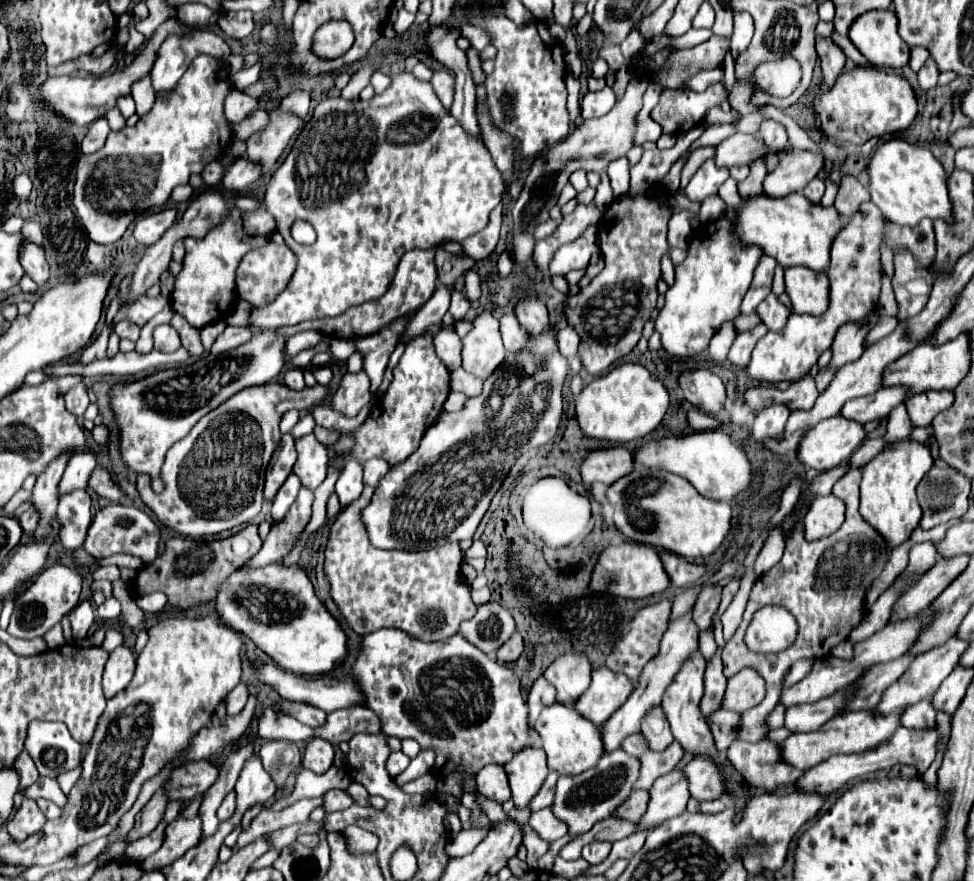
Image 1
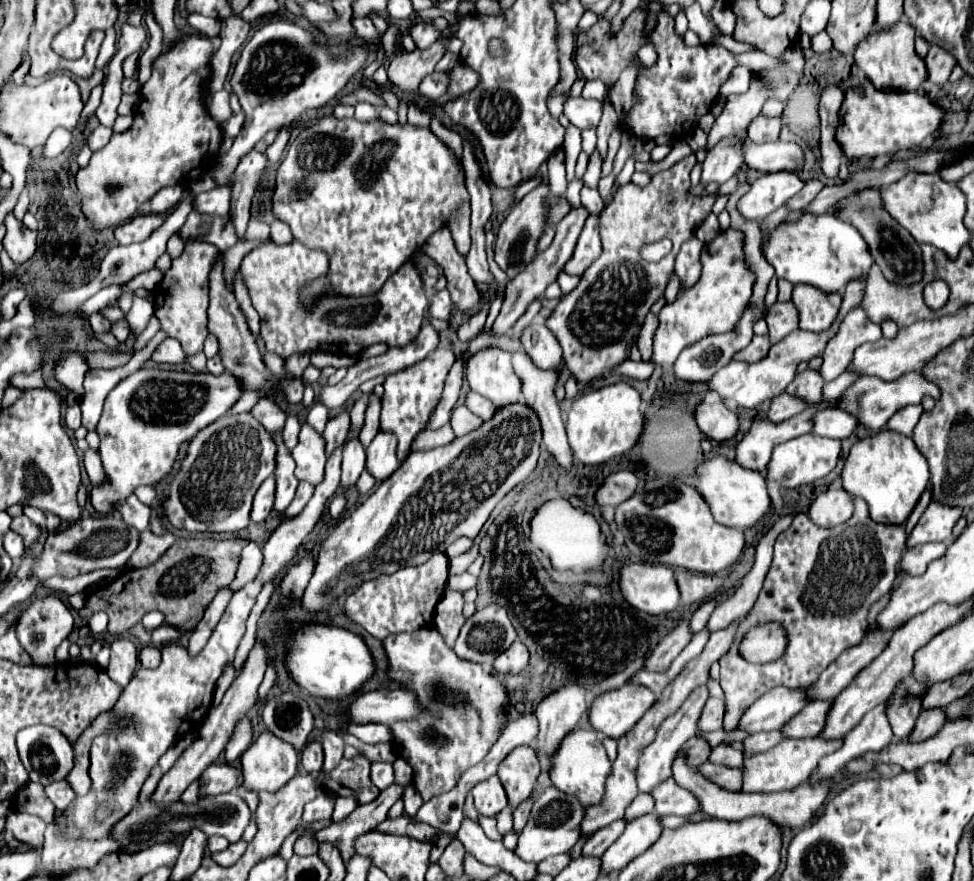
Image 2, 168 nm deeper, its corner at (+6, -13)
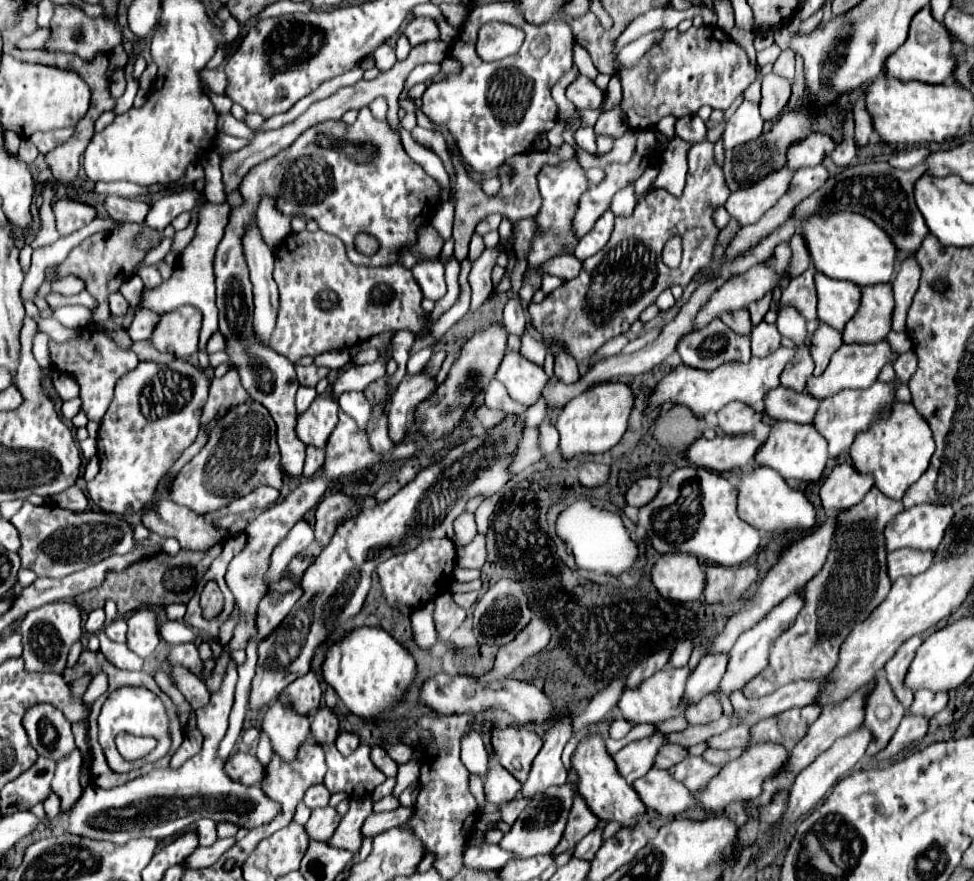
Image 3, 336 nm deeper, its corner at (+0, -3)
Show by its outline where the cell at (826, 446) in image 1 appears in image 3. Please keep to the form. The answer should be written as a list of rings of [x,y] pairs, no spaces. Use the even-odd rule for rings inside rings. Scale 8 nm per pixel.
[[[776,421],[770,425],[768,437],[766,441],[760,445],[760,449],[756,451],[756,459],[754,465],[760,467],[770,467],[776,469],[784,479],[802,479],[802,481],[818,481],[828,453],[826,453],[826,439],[812,427],[812,425],[800,425],[800,423],[792,423],[792,421]]]

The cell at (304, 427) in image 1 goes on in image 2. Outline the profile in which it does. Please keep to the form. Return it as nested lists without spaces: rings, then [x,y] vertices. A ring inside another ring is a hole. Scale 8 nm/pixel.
[[[314,405],[306,417],[306,423],[310,423],[310,427],[316,427],[316,431],[322,433],[324,425],[328,421],[328,415],[330,415],[328,409],[322,409],[322,405]]]

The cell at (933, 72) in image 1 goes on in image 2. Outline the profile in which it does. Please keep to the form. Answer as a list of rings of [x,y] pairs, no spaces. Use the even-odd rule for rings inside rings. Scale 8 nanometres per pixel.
[[[936,45],[930,47],[924,61],[926,61],[926,71],[928,71],[926,81],[934,85],[944,85],[950,77],[952,67],[956,65],[954,57],[950,57],[942,47],[936,47]]]

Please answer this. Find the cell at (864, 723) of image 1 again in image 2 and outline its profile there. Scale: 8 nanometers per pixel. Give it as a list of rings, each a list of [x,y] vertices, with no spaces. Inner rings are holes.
[[[810,737],[810,739],[784,739],[778,743],[778,747],[772,747],[766,753],[758,753],[750,759],[744,759],[744,785],[742,791],[762,791],[762,793],[774,793],[774,791],[788,791],[802,783],[806,783],[814,769],[818,767],[818,761],[830,753],[836,751],[838,745],[844,743],[844,737],[838,739],[822,739],[822,737]]]

